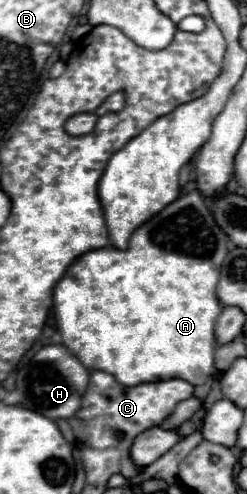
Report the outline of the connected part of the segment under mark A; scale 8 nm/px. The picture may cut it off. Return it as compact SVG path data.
M190 191L172 201L130 237L126 251L104 247L82 255L70 265L54 287L54 313L64 347L80 357L90 371L106 371L126 387L152 381L184 379L204 385L214 371L214 325L222 313L216 297L220 267L228 255L228 237L218 229L200 191Z

